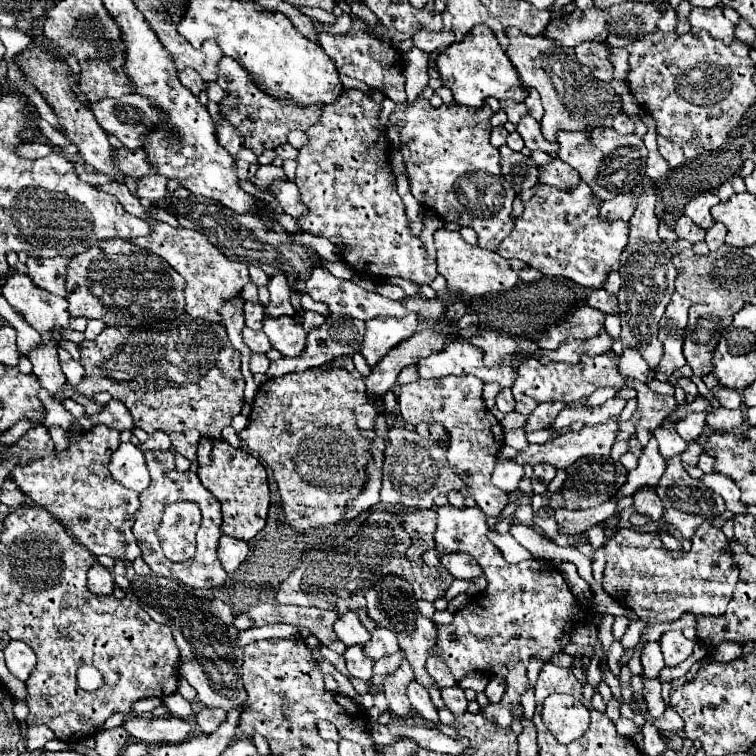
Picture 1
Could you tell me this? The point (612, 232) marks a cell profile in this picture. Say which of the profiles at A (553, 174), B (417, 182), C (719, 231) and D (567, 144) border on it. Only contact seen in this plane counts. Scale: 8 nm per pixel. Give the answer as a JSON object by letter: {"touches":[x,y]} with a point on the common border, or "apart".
{"A":{"touches":[558,186]},"B":{"touches":[506,236]},"C":"apart","D":{"touches":[592,190]}}

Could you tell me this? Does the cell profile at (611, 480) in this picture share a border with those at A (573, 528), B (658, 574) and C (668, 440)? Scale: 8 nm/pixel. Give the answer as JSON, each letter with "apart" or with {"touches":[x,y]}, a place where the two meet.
{"A":{"touches":[588,508]},"B":"apart","C":"apart"}

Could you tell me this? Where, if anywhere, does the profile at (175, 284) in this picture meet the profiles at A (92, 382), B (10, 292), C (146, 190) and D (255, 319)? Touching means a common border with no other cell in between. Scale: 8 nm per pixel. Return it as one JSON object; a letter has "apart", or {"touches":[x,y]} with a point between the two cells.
{"A":{"touches":[145,323]},"B":{"touches":[67,307]},"C":"apart","D":"apart"}

